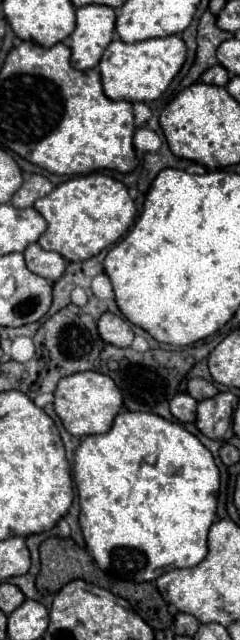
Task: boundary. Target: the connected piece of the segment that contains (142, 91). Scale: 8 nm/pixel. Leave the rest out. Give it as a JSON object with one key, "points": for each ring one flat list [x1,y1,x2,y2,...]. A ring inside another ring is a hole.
{"points":[[176,34,164,38,150,38,134,44,114,40,104,50,104,56,98,64,104,94,112,100,152,102,170,86,172,78,178,74,184,60,186,60,186,44]]}

